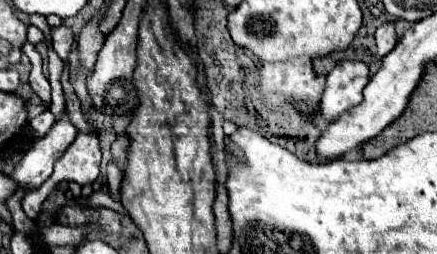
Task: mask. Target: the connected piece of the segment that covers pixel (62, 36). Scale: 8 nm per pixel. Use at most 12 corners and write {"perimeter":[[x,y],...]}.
{"perimeter":[[51,28],[54,51],[67,61],[74,34],[71,28]]}

